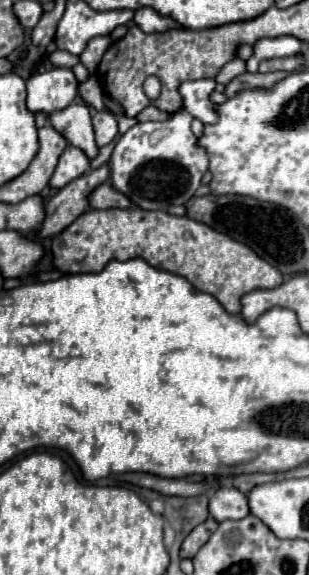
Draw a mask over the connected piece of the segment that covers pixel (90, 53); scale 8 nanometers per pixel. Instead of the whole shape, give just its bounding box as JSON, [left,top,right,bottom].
[79,36,111,74]

